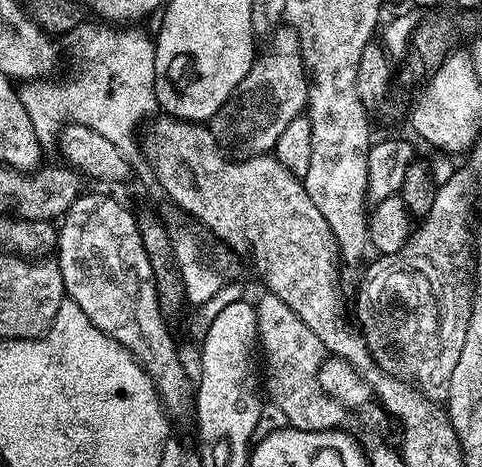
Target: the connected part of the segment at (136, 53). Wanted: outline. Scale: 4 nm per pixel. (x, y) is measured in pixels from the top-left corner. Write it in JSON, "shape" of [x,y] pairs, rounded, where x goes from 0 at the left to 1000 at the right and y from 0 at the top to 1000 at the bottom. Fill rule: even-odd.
{"shape":[[[172,45],[133,77],[154,161],[120,171],[79,165],[35,188],[41,216],[89,310],[104,310],[110,298],[114,304],[149,263],[174,268],[207,285],[207,293],[224,293],[224,302],[261,310],[286,261],[290,272],[295,251],[309,248],[309,238],[328,221],[322,86],[284,66],[278,54],[193,47]]]}

